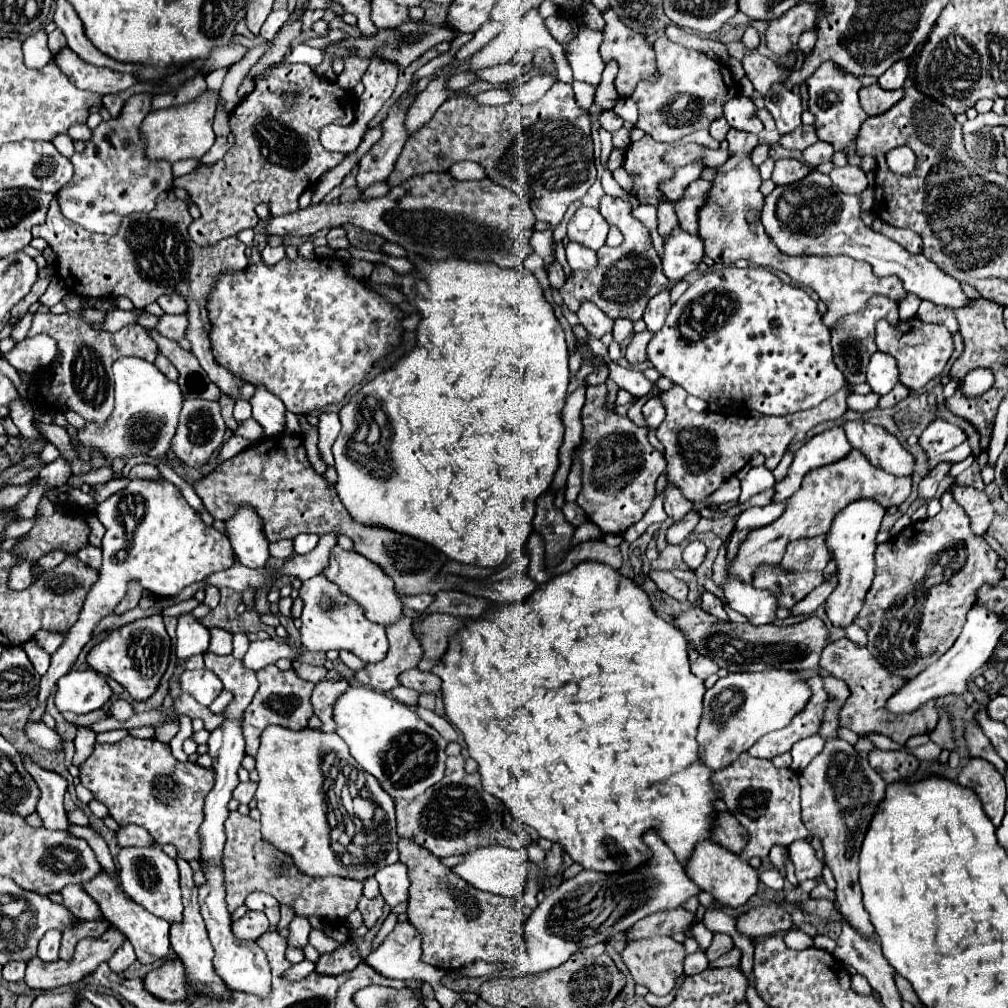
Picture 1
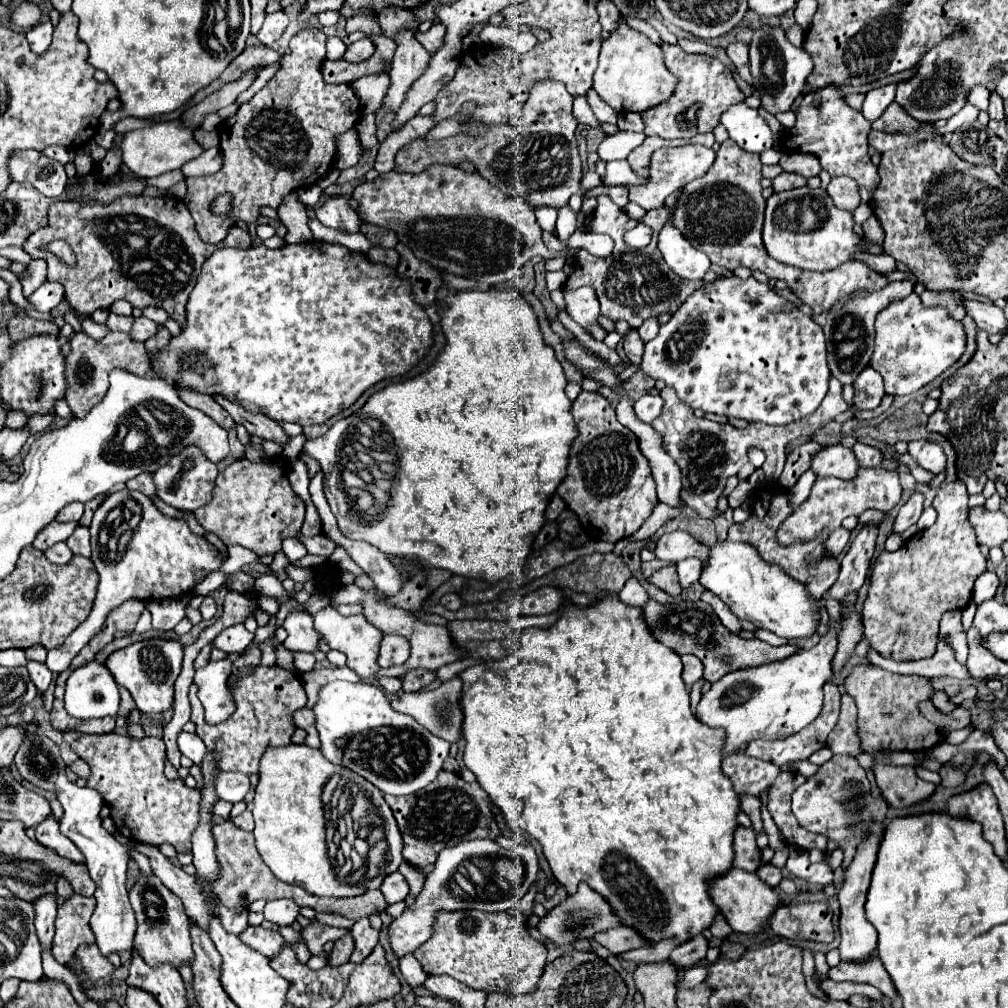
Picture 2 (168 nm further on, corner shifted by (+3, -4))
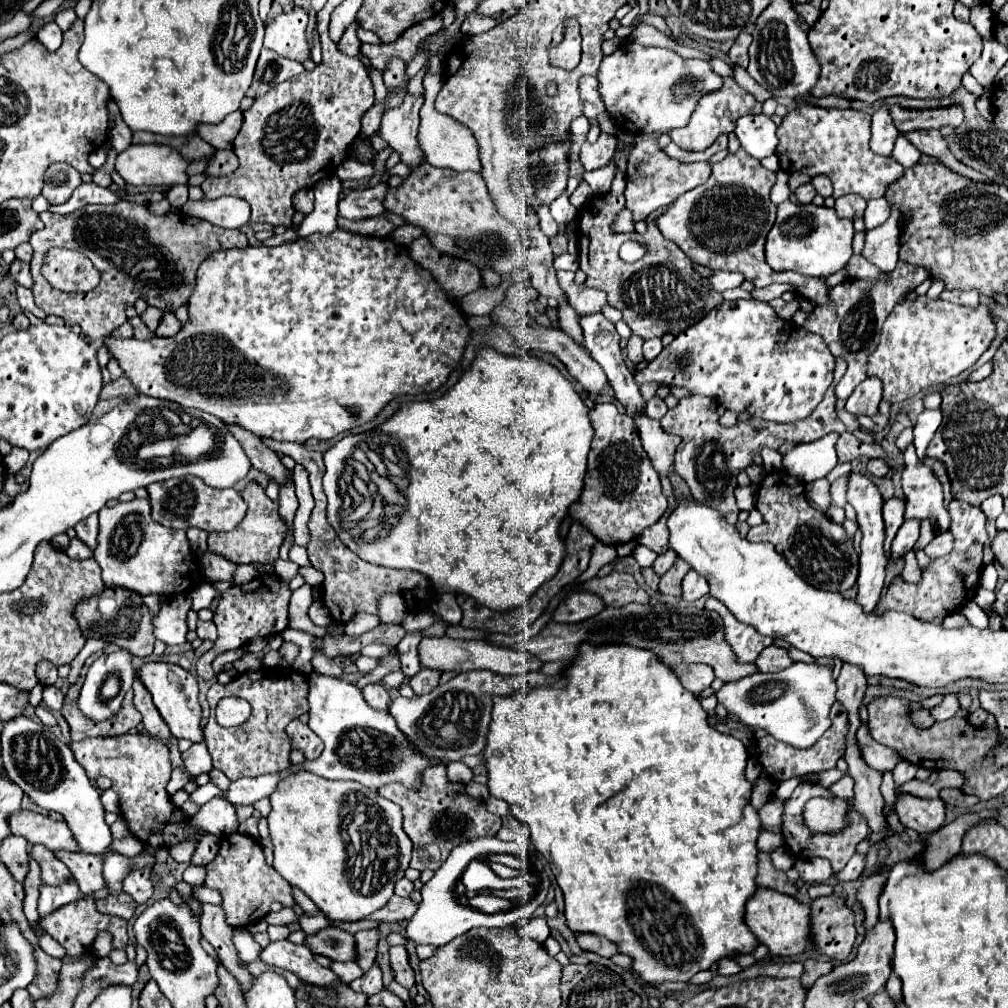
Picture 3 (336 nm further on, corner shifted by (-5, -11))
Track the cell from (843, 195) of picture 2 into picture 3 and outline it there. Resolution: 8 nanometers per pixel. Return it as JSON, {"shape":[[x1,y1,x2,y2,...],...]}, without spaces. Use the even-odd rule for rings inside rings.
{"shape":[[844,195,836,199,836,215,838,217,848,217,848,219,856,219,864,215,866,209,866,201,860,199,860,195]]}

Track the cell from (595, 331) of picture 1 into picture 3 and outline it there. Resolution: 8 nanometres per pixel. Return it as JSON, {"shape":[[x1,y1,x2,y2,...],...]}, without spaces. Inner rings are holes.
{"shape":[[558,271,558,283,564,291,568,305,576,311,578,317,598,313,606,305,606,295,600,289,586,289,584,285,574,285,572,271]]}

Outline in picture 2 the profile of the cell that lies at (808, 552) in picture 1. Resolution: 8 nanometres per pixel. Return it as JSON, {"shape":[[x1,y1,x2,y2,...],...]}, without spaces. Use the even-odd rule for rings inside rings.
{"shape":[[836,528,834,532,830,532,828,540,826,540,826,550,830,552,830,556,838,556,842,552,842,548,848,544,850,532,846,528]]}

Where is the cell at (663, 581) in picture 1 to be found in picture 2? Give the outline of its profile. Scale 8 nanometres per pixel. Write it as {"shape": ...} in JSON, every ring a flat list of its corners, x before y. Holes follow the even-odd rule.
{"shape":[[674,564,656,570,656,572,648,578,648,582,654,584,654,586,658,586,658,588,662,588,664,592,668,592,668,594,672,594,672,596,680,596,680,592,682,592,682,588,680,588,680,584,678,584,678,574,676,574,676,566,674,566]]}

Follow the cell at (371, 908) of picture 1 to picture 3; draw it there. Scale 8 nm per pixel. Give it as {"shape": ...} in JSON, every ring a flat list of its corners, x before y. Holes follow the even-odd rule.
{"shape":[[376,961,376,963,372,965,372,969,366,971,360,979,354,979,354,981,350,983,350,987,352,987,354,991,362,991,362,993,366,993,366,995,376,995,376,993,380,993,380,991,384,989,380,963]]}

